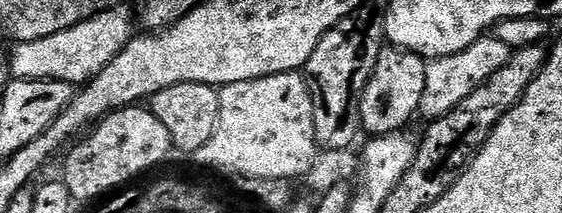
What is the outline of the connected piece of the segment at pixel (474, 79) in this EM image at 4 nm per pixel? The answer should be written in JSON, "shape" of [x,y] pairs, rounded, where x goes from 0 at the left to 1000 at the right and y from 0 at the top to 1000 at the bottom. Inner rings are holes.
{"shape":[[[863,164],[813,258],[779,268],[760,300],[756,423],[749,455],[744,535],[760,568],[790,549],[806,502],[831,465],[849,408],[868,380],[877,347],[897,315],[913,235],[879,164]]]}

